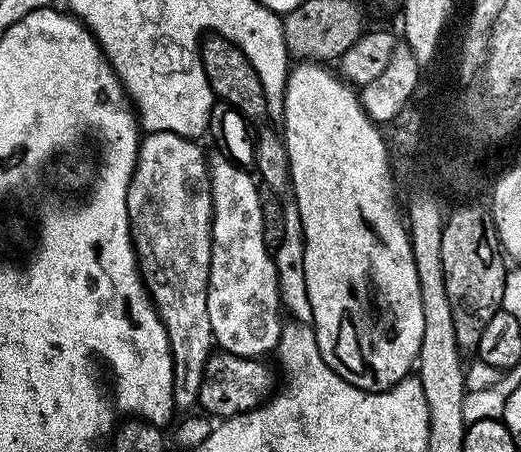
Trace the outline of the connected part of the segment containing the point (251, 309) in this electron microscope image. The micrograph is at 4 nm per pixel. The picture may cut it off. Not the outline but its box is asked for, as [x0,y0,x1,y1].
[206,154,282,358]

